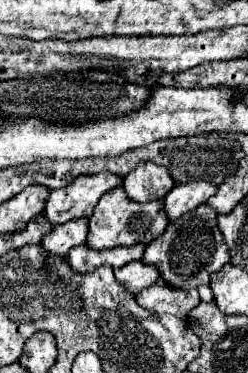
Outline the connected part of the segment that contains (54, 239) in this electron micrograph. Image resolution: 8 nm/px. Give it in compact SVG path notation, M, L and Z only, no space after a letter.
M80 218L80 222L66 222L64 226L56 226L52 232L48 232L42 240L42 248L52 254L66 258L70 248L84 244L88 232L88 220Z

